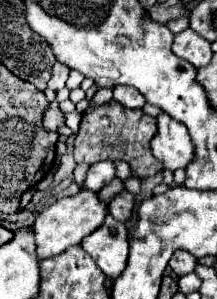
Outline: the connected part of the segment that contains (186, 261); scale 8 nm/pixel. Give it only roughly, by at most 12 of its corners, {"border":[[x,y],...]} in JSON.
{"border":[[183,250],[169,260],[177,276],[193,272],[197,258]]}

